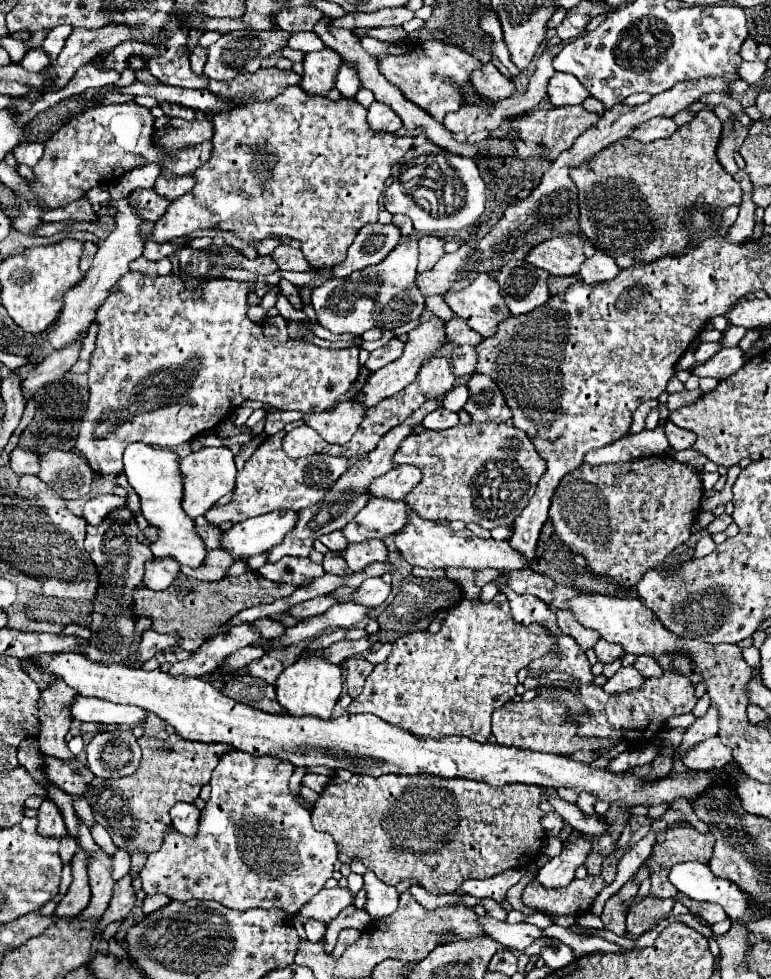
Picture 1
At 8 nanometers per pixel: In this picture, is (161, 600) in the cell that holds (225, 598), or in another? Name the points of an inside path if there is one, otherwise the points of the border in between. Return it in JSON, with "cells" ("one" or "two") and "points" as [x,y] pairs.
{"cells":"one","points":[[181,609]]}

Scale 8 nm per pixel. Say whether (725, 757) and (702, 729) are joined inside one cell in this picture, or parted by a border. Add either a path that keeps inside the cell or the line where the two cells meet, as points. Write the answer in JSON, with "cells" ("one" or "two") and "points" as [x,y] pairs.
{"cells":"two","points":[[682,757],[683,754],[690,747],[696,746],[698,743],[704,742],[704,739],[712,738],[714,735],[717,734]]}

